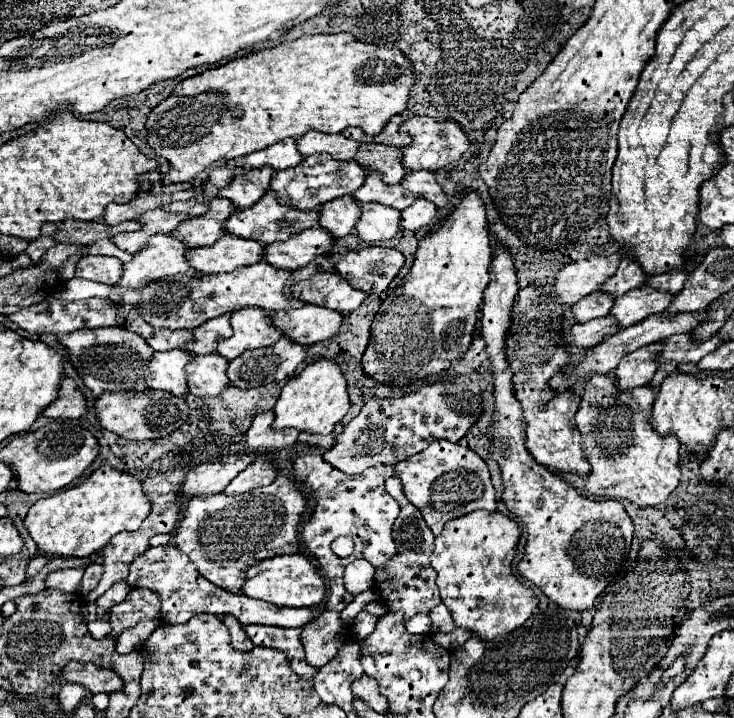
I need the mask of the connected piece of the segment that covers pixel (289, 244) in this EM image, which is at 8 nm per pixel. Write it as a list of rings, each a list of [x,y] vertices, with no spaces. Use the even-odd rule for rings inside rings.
[[[316,227],[316,229],[300,231],[284,243],[266,245],[264,259],[280,269],[296,271],[306,267],[312,259],[320,255],[332,253],[332,249],[334,249],[334,237],[326,229]]]

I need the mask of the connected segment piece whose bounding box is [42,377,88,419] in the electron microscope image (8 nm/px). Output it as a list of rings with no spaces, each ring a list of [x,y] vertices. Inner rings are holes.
[[[64,377],[60,385],[60,397],[54,403],[50,403],[42,415],[54,417],[54,419],[76,419],[76,417],[82,417],[86,411],[88,411],[86,397],[82,395],[74,379]]]

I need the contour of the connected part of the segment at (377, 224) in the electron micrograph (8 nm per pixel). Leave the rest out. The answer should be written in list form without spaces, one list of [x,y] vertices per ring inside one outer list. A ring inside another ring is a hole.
[[[364,203],[356,231],[366,243],[388,241],[400,231],[400,211],[380,203]]]

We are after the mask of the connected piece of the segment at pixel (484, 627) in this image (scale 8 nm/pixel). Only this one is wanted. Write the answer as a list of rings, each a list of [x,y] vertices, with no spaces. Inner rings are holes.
[[[472,511],[444,525],[444,531],[434,541],[430,555],[436,569],[436,585],[442,603],[452,613],[456,627],[472,631],[482,641],[508,635],[538,607],[538,597],[530,587],[524,587],[512,573],[512,559],[516,555],[520,529],[516,521],[502,513]]]

